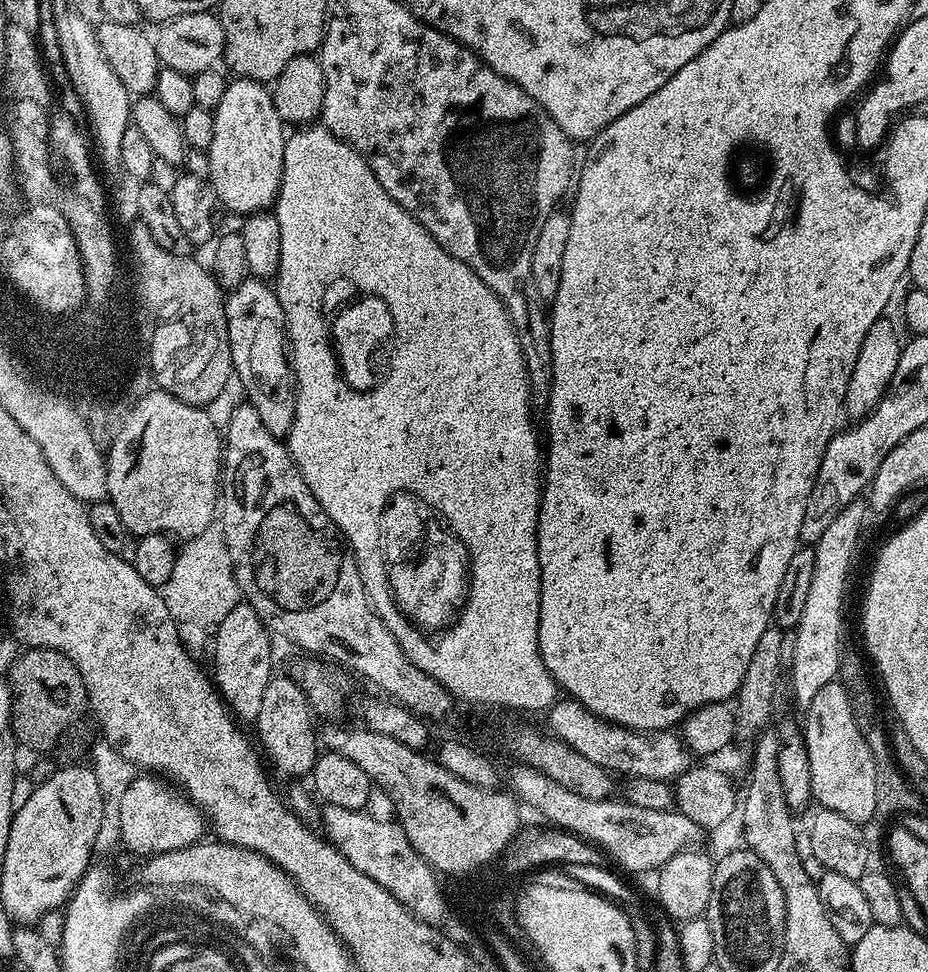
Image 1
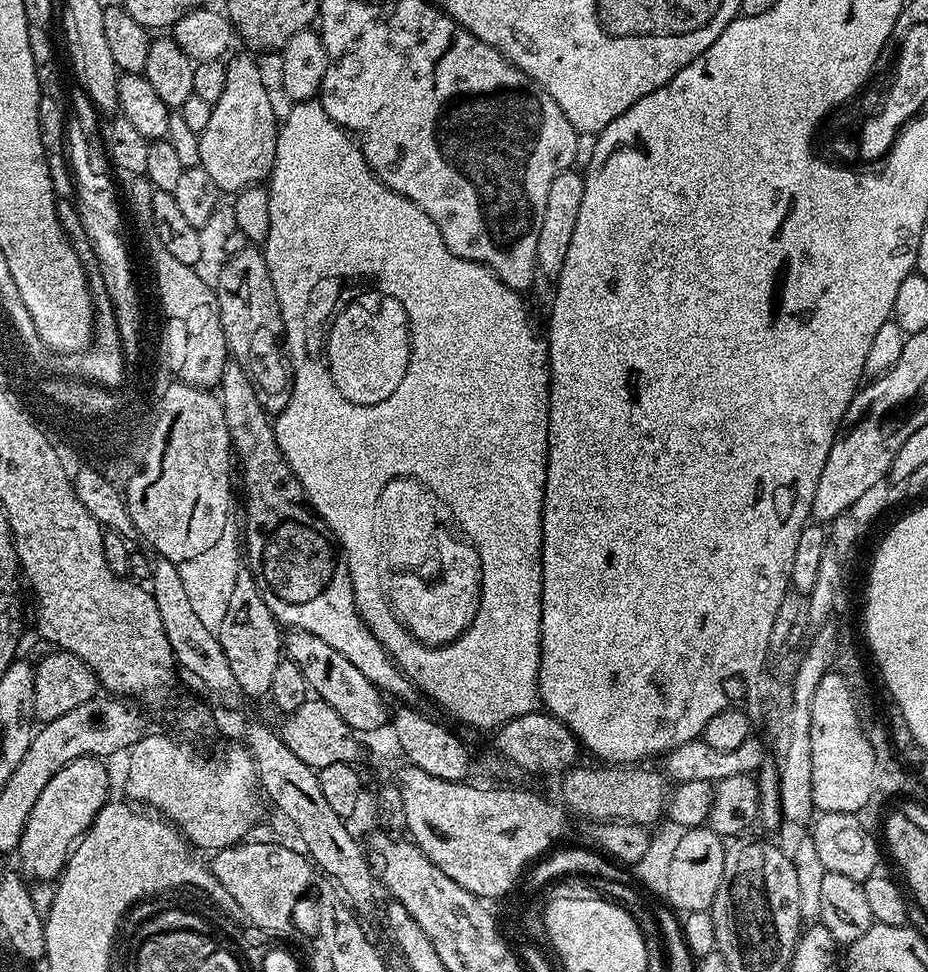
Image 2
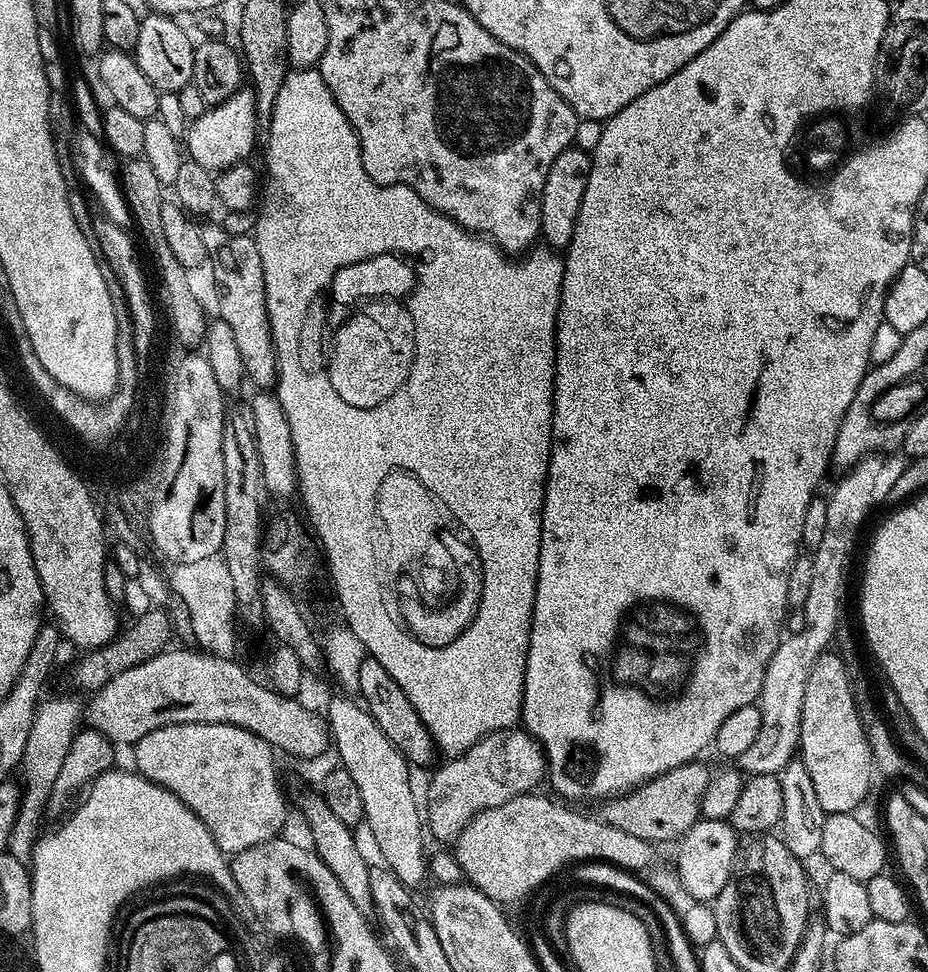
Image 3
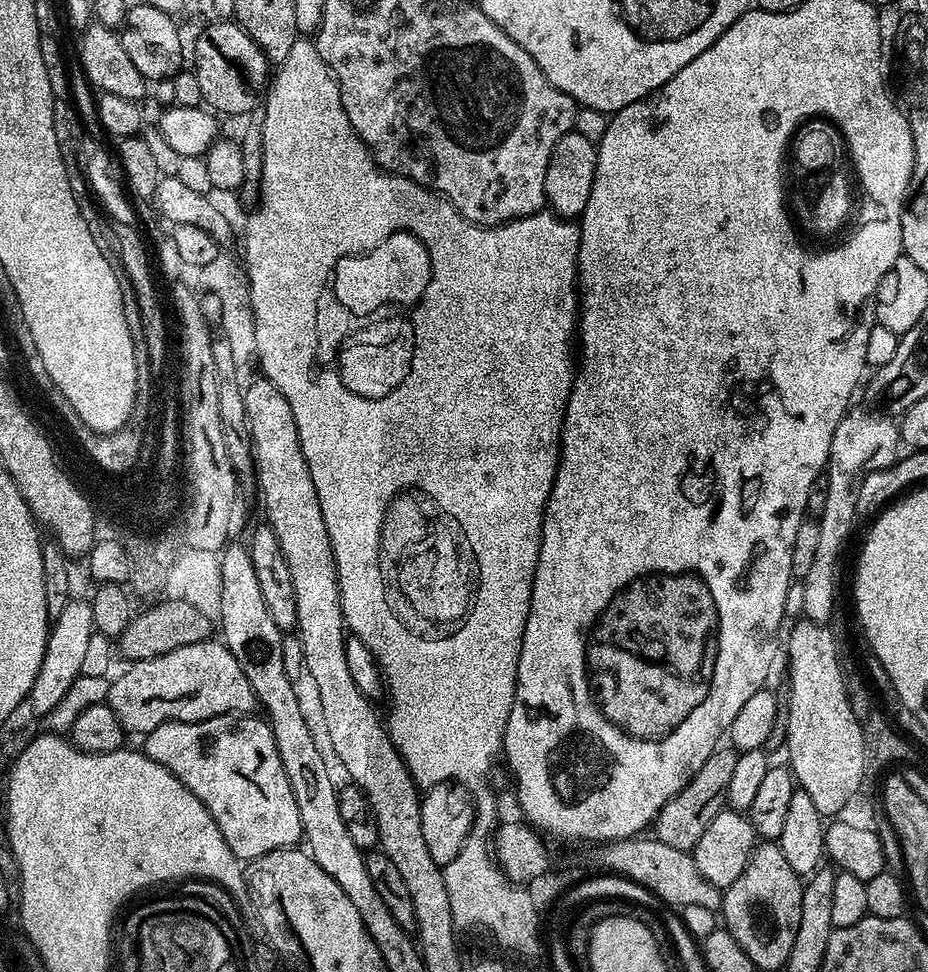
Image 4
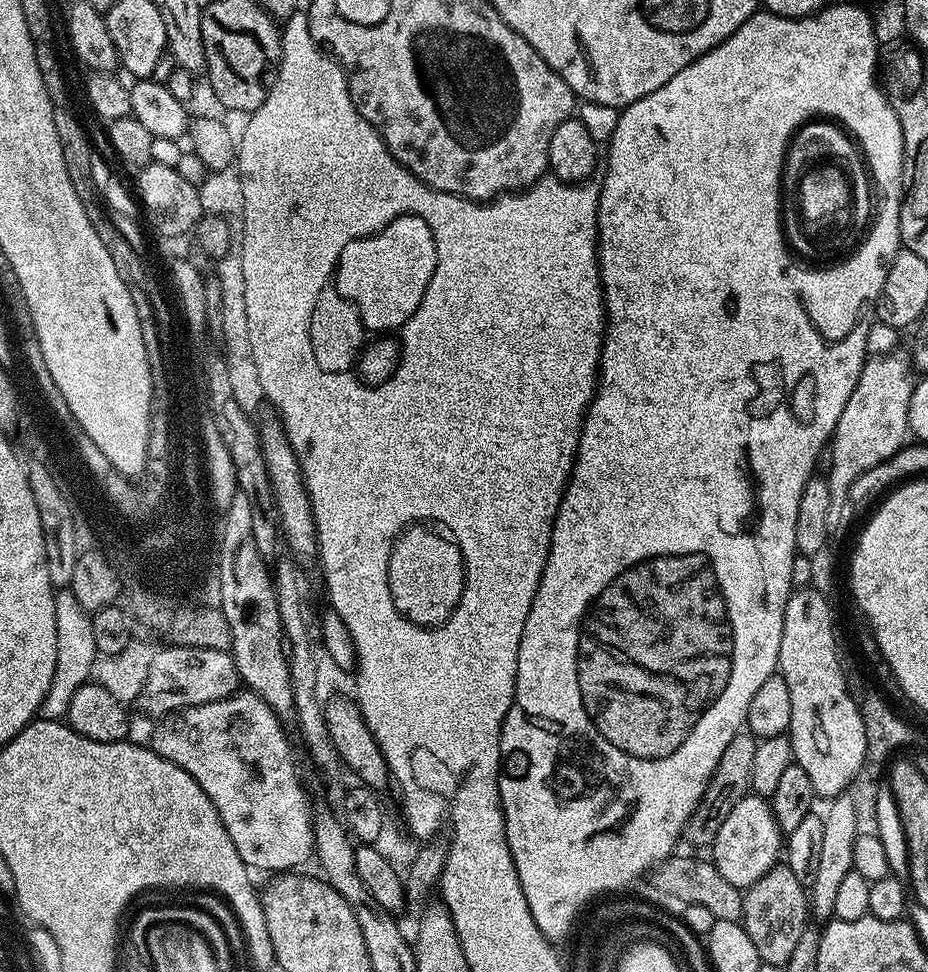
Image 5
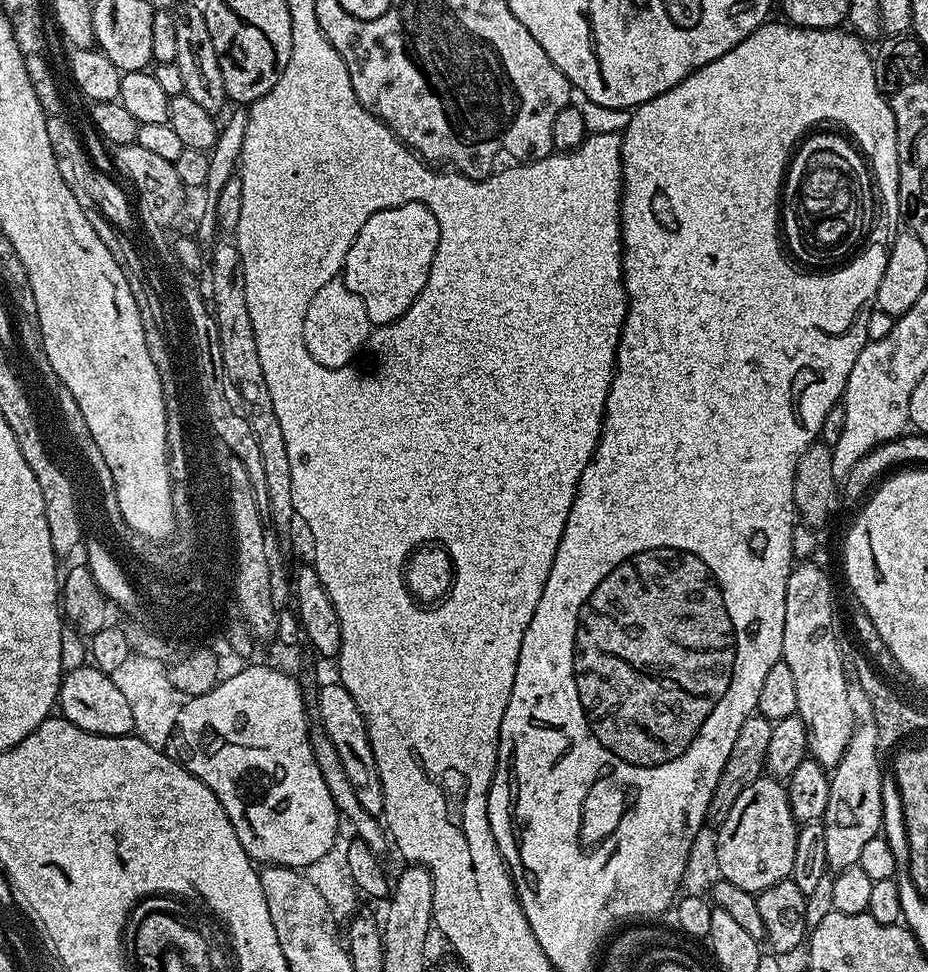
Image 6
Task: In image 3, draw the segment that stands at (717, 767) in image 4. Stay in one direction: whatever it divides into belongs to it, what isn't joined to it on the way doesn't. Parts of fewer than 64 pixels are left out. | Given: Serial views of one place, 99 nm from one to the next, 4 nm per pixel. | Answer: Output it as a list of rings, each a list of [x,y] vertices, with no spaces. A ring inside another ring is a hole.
[[[700,763],[683,764],[623,793],[622,798],[603,801],[599,805],[599,819],[605,820],[610,826],[618,826],[618,830],[626,830],[626,834],[634,834],[634,838],[665,845],[670,840],[679,841],[701,819],[700,803],[713,778],[707,766]]]

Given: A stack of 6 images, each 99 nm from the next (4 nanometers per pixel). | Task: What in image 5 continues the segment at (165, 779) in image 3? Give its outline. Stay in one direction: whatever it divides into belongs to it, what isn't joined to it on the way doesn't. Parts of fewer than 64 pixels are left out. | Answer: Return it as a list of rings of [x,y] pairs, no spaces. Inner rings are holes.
[[[240,690],[218,702],[167,713],[161,720],[155,725],[150,743],[152,751],[174,762],[174,766],[182,766],[182,770],[206,790],[206,798],[214,802],[214,810],[218,810],[218,818],[222,818],[222,826],[226,826],[226,834],[230,834],[230,842],[234,842],[234,850],[238,850],[238,858],[242,858],[249,869],[283,874],[313,859],[314,808],[308,805],[308,796],[300,785],[292,748],[280,725],[283,724],[281,717],[262,698],[249,690]]]

